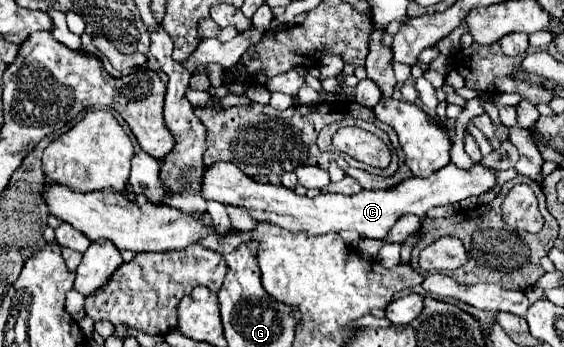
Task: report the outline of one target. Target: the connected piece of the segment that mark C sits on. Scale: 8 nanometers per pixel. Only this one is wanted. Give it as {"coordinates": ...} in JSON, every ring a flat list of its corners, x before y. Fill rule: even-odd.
{"coordinates":[[218,162,204,172,202,180,202,196,206,200,216,200,222,204,232,204,248,210,248,214,258,222,270,222,284,230,292,232,306,232,312,236,322,236,326,232,340,232,340,230,356,230,364,238,378,238,386,240,394,222,404,214,424,216,430,208,462,202,470,196,480,196,494,188,496,184,496,170,486,168,482,164,474,164,470,168,458,168,456,164,448,164,428,178,410,178,400,182,396,188,390,190,362,190,356,196,340,196,340,194,318,194,316,198,298,196,294,190,274,184,258,184,248,178,242,170,236,170,230,162]]}

